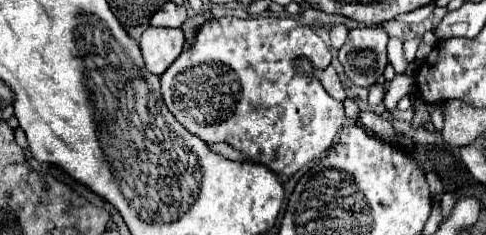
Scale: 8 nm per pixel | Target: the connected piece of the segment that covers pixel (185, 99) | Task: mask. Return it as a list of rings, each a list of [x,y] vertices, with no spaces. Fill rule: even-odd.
[[[213,18],[199,28],[195,46],[185,50],[161,76],[163,100],[171,114],[191,134],[209,144],[227,142],[249,160],[265,164],[275,174],[293,176],[331,146],[345,118],[343,104],[333,100],[317,78],[297,72],[297,58],[307,58],[317,70],[331,64],[327,44],[313,32],[313,28],[293,18]]]

